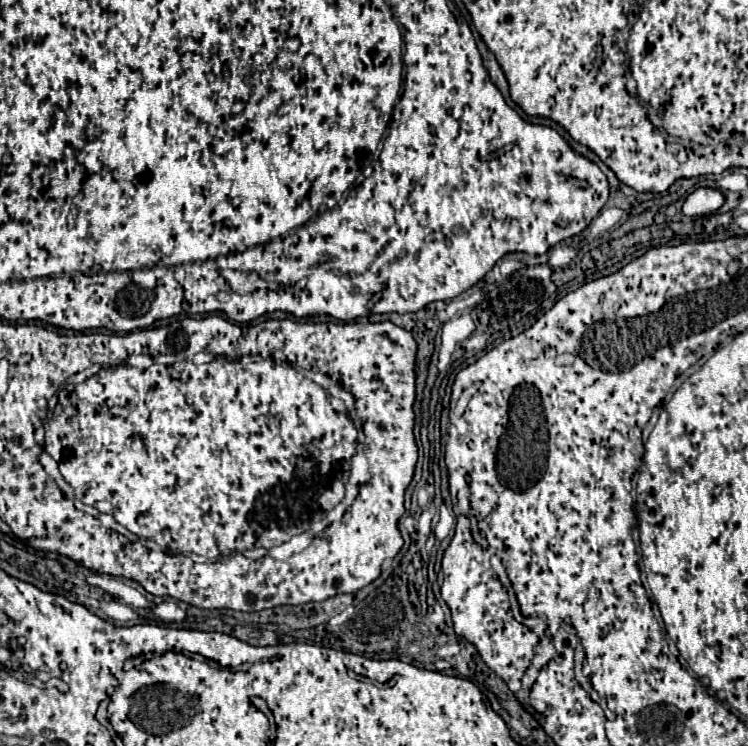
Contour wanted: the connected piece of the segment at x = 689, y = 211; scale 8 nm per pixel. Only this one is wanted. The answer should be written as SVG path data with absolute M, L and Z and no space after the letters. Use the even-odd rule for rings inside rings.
M699 187L687 195L687 199L683 203L683 213L689 217L711 215L711 213L719 211L719 207L723 203L725 203L725 197L721 191L709 189L709 187Z

